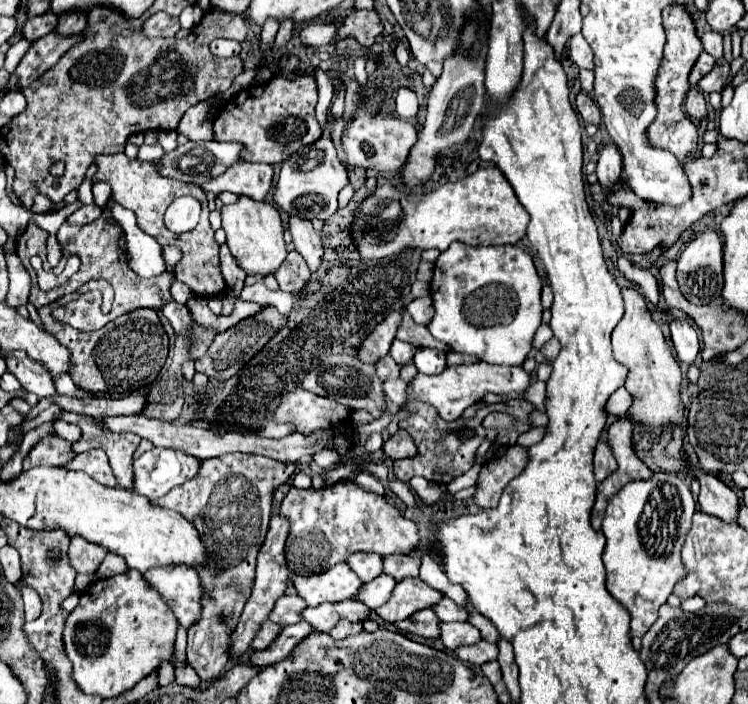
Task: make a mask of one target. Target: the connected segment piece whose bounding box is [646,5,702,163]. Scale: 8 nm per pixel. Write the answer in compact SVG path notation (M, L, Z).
M678 5L666 7L662 17L664 17L664 29L666 29L668 41L666 41L666 47L664 47L664 59L662 59L662 65L658 69L658 79L656 79L656 87L658 87L658 95L656 95L658 117L654 119L654 123L650 125L650 129L646 133L648 133L648 139L650 139L652 145L674 153L676 159L680 163L684 163L688 153L698 143L696 125L682 111L682 103L684 103L684 97L686 97L686 93L690 89L688 75L690 75L690 71L694 67L694 59L698 59L698 55L702 53L702 41L696 35L694 23L692 23L686 7L678 7Z

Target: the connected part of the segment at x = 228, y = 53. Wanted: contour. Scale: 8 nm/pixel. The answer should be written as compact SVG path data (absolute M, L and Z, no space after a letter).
M216 39L212 45L210 45L212 53L218 55L218 57L234 57L240 53L240 43L236 41L228 41L228 39Z

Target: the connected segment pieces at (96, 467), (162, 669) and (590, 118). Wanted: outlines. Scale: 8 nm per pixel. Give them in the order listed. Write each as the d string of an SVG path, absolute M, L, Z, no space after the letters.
M90 449L86 453L76 455L70 463L64 465L64 469L72 469L72 471L84 471L88 473L94 481L98 481L100 485L106 487L116 487L116 479L112 475L112 469L108 465L108 457L102 449Z
M162 661L158 667L158 685L170 685L174 681L174 665L170 661Z
M580 91L576 97L576 103L578 103L578 113L580 113L584 125L600 125L600 119L602 119L600 109L596 107L596 103L592 101L590 95Z

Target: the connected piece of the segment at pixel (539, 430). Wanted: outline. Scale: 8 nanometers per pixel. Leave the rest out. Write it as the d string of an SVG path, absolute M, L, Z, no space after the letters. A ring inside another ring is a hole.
M536 427L536 429L530 429L526 433L522 433L516 441L516 445L522 445L522 447L530 447L534 443L538 443L540 439L544 437L544 427Z

